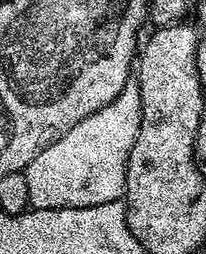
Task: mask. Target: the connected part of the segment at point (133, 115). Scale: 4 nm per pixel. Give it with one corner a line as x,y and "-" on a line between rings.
130,79
107,107
75,123
71,131
31,159
23,171
28,204
35,209
74,209
121,201
125,196
127,159
139,135
140,122
141,92
136,80

